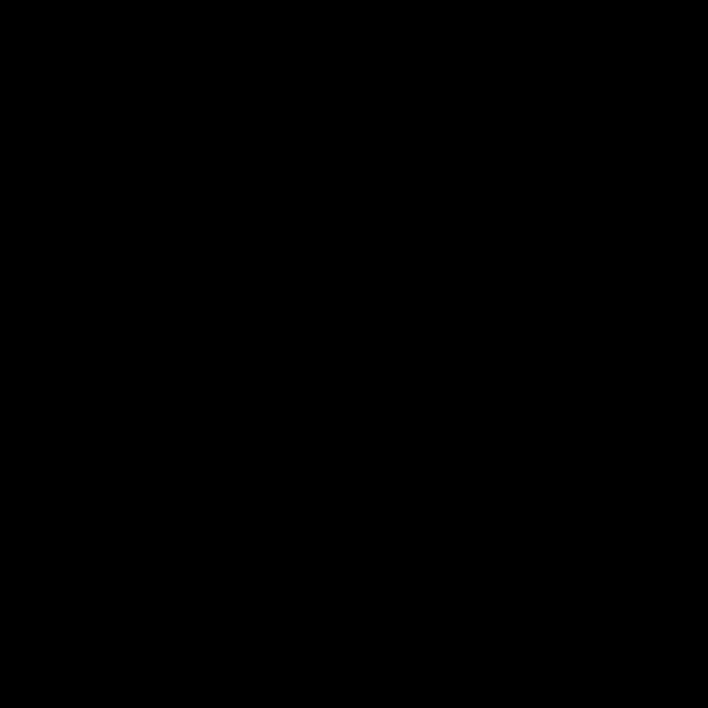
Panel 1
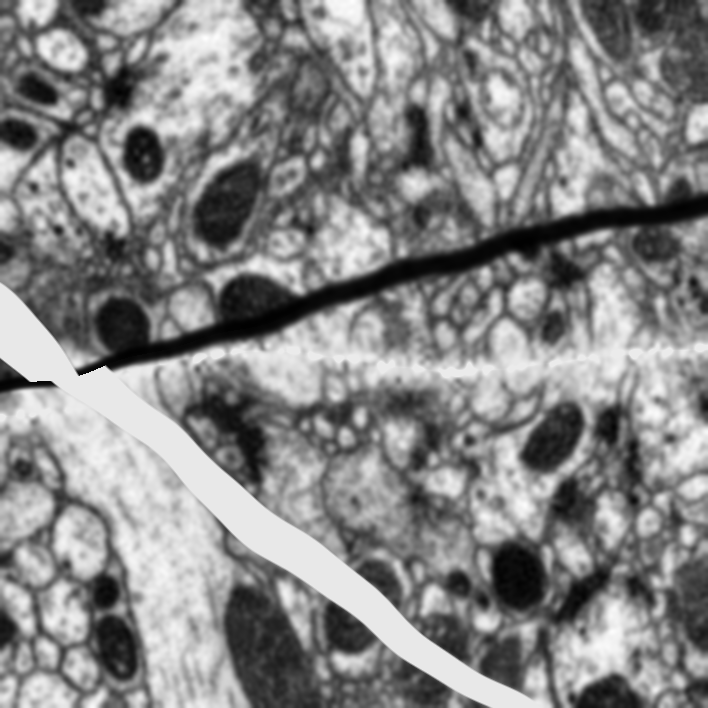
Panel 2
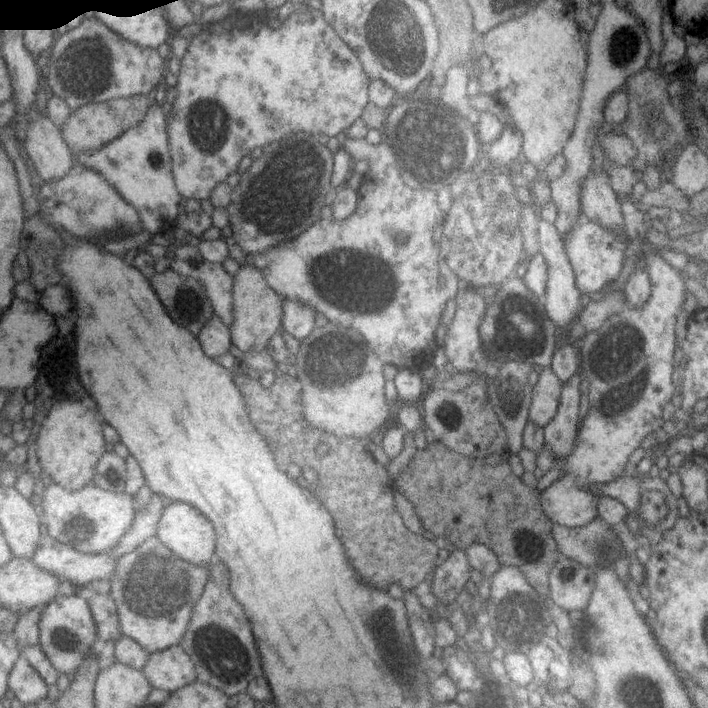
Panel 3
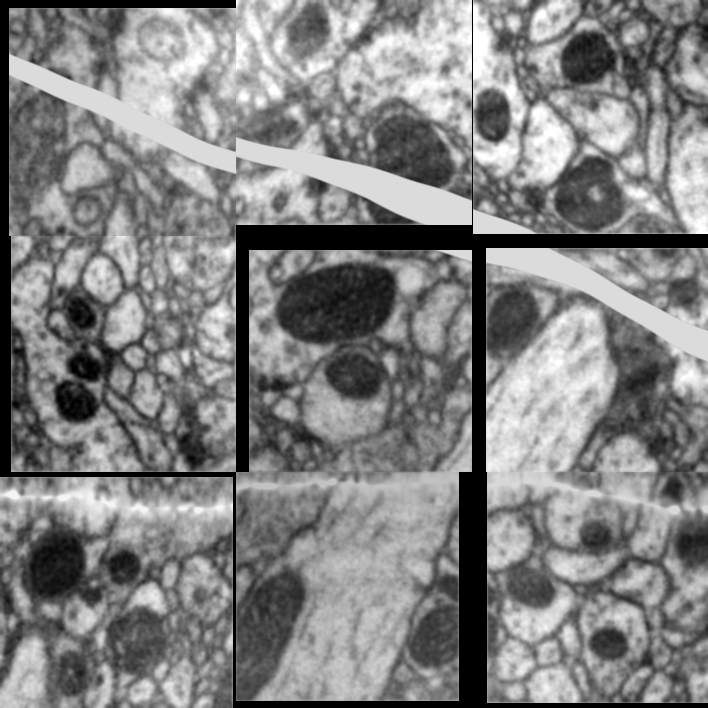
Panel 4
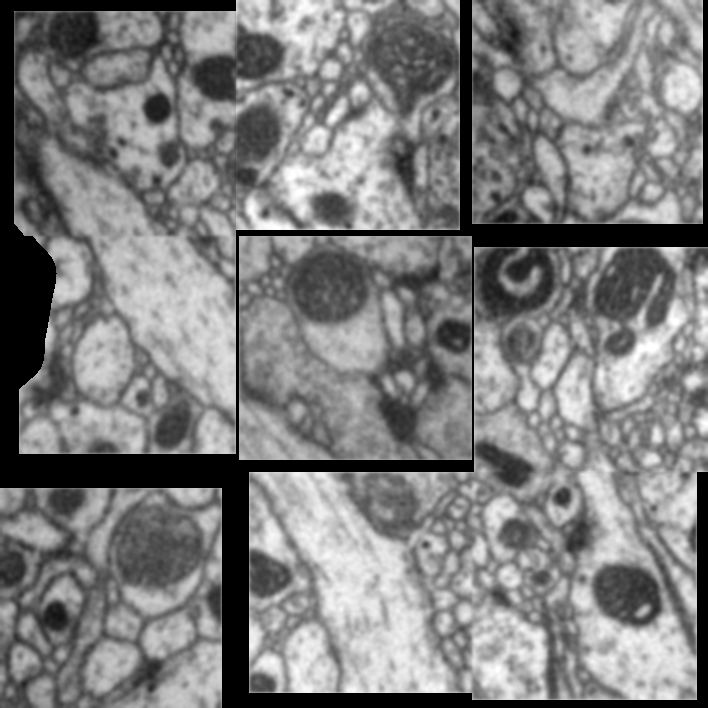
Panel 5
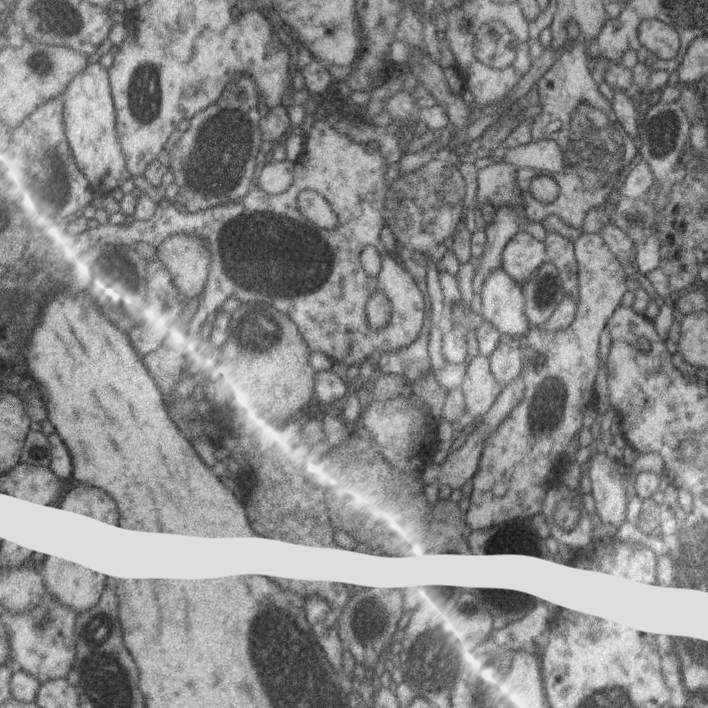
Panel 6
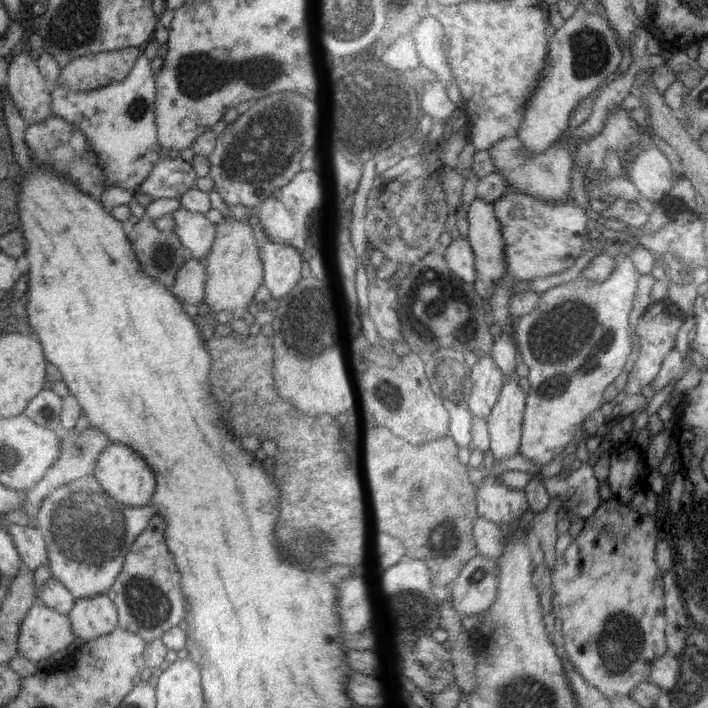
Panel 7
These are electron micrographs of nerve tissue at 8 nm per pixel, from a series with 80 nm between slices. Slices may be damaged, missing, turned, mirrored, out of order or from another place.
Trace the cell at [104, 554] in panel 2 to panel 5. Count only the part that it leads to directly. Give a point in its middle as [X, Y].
[221, 443]

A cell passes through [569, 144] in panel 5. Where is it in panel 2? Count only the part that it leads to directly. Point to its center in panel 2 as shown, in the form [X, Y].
[526, 295]

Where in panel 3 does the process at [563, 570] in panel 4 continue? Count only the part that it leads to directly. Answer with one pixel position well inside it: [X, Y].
[70, 564]

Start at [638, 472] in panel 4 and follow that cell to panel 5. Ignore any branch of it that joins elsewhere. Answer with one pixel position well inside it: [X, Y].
[104, 360]

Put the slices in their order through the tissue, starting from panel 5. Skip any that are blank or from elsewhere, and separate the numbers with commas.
5, 7, 3, 4, 6, 2

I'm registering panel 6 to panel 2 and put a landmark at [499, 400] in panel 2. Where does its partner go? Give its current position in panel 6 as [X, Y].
[493, 380]

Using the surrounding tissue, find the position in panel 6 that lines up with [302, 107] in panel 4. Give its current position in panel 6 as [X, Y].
[336, 102]

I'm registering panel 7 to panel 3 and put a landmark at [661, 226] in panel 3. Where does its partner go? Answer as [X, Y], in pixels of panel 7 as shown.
[625, 223]

